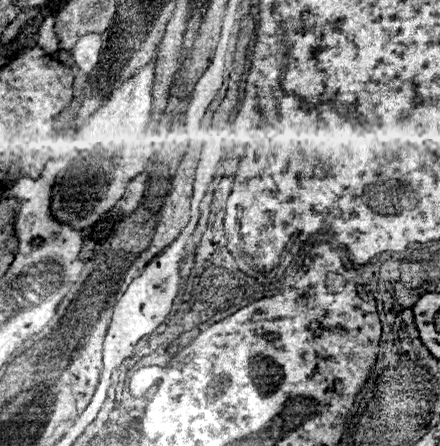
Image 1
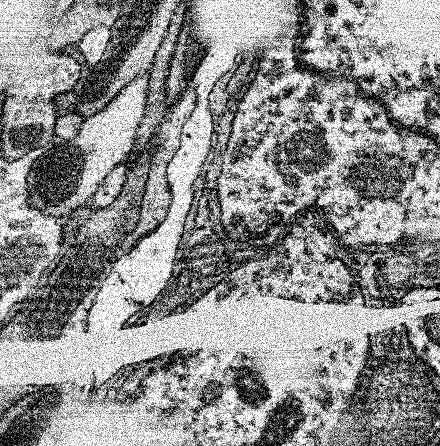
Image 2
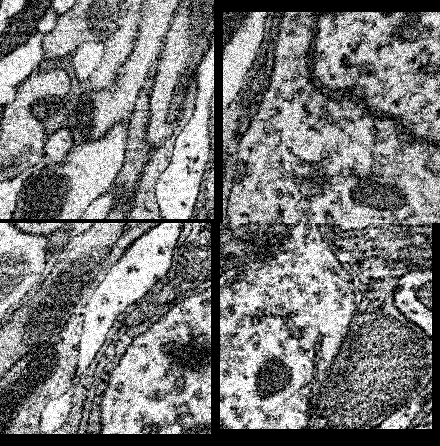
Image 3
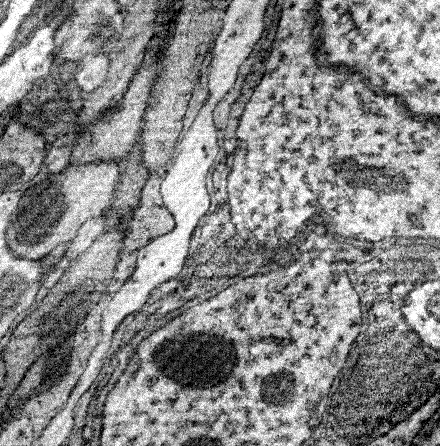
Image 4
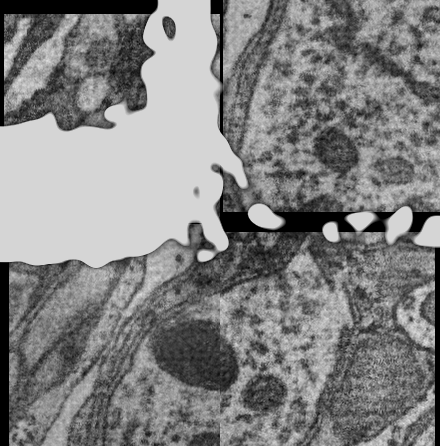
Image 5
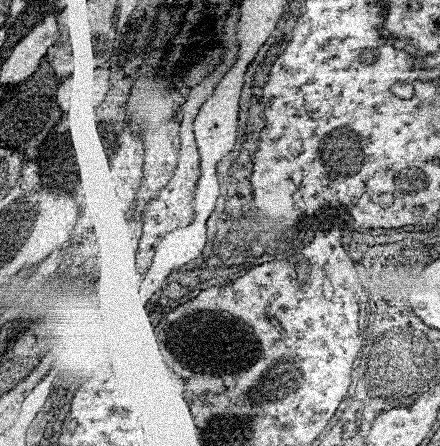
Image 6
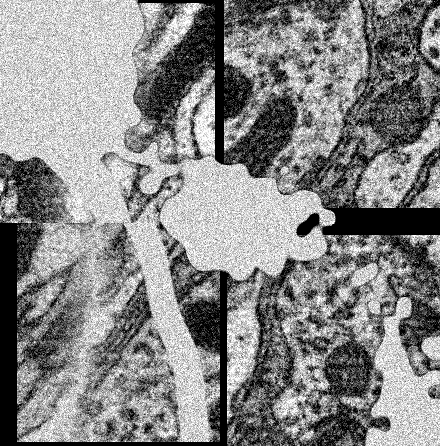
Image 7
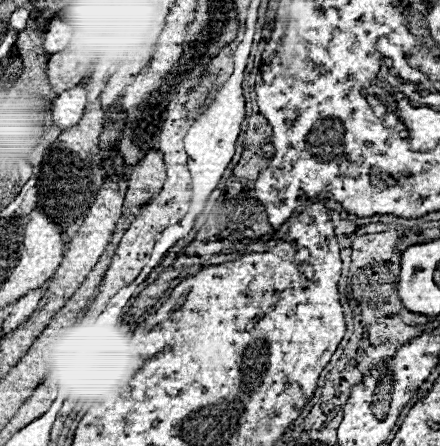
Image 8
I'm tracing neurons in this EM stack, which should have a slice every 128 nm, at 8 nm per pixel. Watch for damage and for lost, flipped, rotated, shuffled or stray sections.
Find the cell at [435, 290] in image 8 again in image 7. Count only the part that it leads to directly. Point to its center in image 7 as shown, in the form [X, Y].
[436, 47]

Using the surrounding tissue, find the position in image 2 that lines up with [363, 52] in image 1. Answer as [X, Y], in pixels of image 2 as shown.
[372, 36]

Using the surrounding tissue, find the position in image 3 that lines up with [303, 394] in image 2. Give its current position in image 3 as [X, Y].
[293, 358]

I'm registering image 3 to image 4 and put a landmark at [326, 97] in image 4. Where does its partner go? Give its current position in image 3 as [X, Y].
[329, 108]

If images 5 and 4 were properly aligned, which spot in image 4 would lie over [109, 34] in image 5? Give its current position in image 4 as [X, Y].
[105, 20]

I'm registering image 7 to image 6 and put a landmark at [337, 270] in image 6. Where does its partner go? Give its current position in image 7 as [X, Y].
[348, 20]

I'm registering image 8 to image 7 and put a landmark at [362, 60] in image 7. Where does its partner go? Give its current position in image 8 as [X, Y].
[340, 312]

